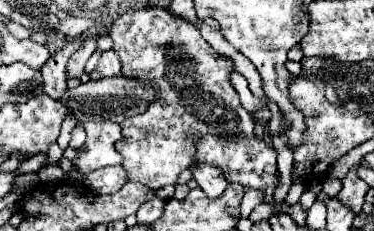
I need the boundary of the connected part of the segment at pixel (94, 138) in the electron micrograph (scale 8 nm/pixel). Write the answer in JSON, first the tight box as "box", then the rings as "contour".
{"box":[73,123,121,173],"contour":[[[83,123],[87,131],[87,143],[81,151],[81,155],[73,161],[75,167],[79,167],[81,173],[89,173],[99,167],[117,165],[121,163],[121,155],[115,151],[115,141],[121,139],[121,125],[117,123]]]}

